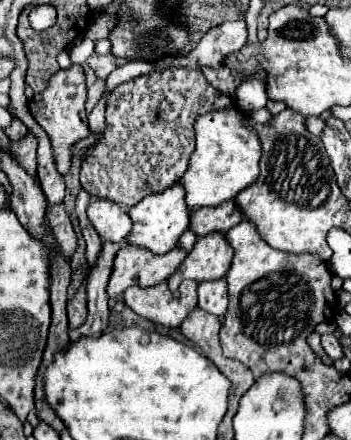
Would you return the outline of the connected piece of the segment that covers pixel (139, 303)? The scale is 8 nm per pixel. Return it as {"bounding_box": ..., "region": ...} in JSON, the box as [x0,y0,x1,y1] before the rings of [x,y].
{"bounding_box":[124,280,198,328],"region":[[[194,280],[182,282],[176,292],[170,292],[166,282],[150,288],[130,286],[124,292],[124,302],[146,320],[166,328],[178,328],[196,308],[196,288],[198,284]]]}

